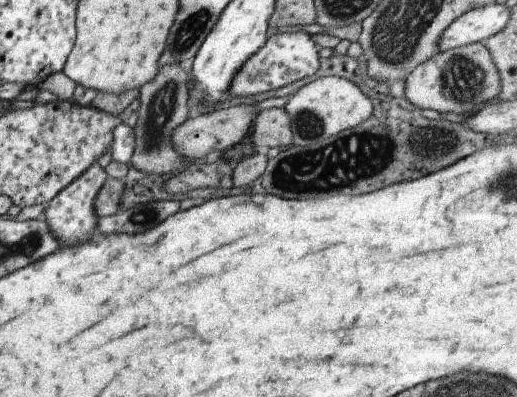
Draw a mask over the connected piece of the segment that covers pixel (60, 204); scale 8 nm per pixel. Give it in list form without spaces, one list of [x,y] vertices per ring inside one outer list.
[[[93,162],[85,172],[81,172],[73,182],[67,184],[58,194],[55,194],[54,198],[45,206],[45,210],[42,212],[41,217],[44,223],[48,224],[49,234],[53,236],[55,240],[59,240],[62,243],[62,247],[69,248],[69,246],[75,246],[75,244],[81,244],[85,242],[89,236],[92,236],[92,232],[97,226],[97,218],[95,212],[93,212],[93,200],[99,192],[99,188],[103,186],[103,182],[106,180],[106,174],[101,166],[96,162]]]

